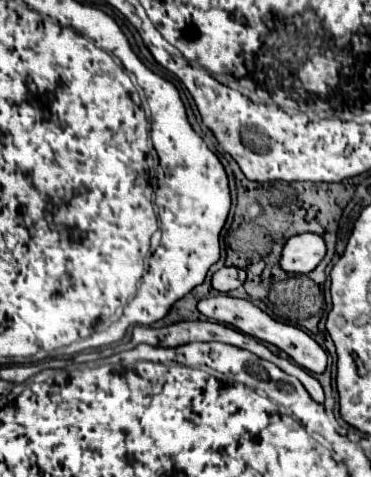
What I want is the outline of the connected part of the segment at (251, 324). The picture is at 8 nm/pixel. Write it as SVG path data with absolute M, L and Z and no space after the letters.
M219 294L219 296L213 296L213 298L203 298L199 300L197 304L199 312L205 314L209 320L215 320L215 322L221 322L221 324L229 324L229 326L235 326L239 328L241 332L249 334L249 336L255 336L263 342L269 342L269 344L275 344L277 348L281 348L283 352L287 352L299 366L303 366L305 370L311 370L311 372L325 372L327 368L327 352L325 348L321 348L307 332L303 332L301 328L297 326L291 326L291 324L285 324L285 322L277 322L273 320L269 314L265 314L261 308L257 308L253 302L249 300L243 300L243 298L233 298L233 296L227 296L227 294Z

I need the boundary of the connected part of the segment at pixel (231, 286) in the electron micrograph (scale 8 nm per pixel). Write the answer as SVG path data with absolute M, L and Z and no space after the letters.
M223 266L213 276L213 288L219 290L219 292L229 292L229 290L235 290L235 288L243 286L245 280L247 280L245 270L235 268L235 266Z

